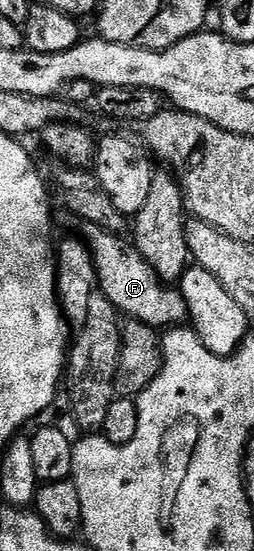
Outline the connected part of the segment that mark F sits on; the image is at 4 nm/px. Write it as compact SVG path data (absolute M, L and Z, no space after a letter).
M84 223L80 228L80 236L89 246L97 268L99 292L111 299L118 314L141 321L158 331L180 326L186 320L187 310L180 288L170 287L162 281L132 240L116 233L108 233L103 227L95 227L95 223Z

